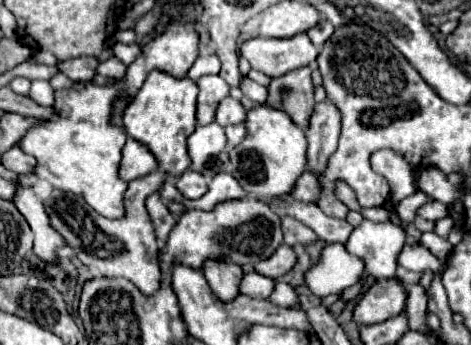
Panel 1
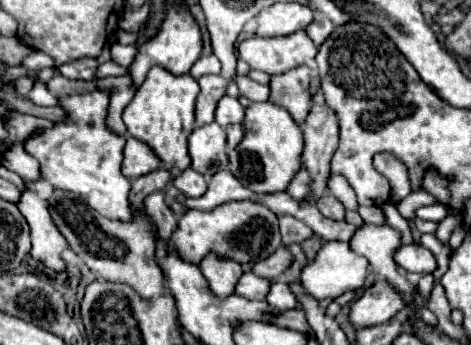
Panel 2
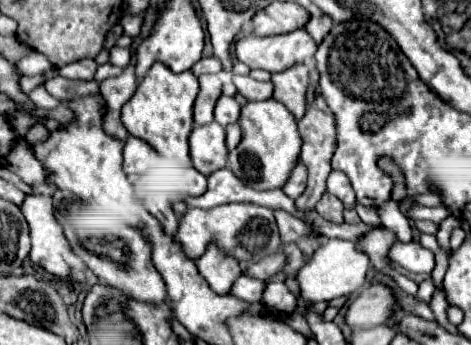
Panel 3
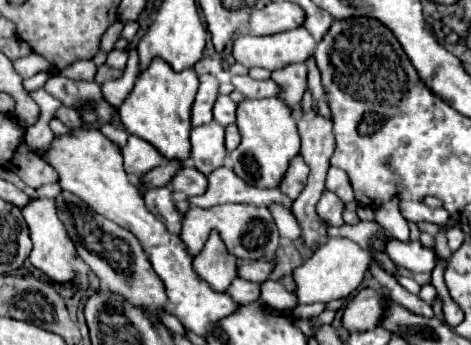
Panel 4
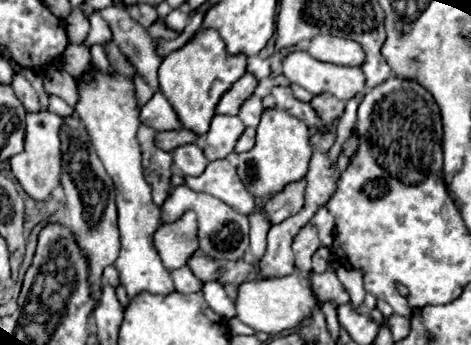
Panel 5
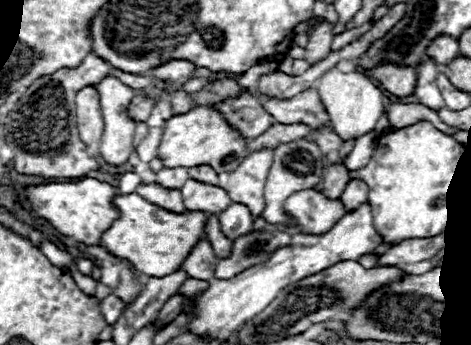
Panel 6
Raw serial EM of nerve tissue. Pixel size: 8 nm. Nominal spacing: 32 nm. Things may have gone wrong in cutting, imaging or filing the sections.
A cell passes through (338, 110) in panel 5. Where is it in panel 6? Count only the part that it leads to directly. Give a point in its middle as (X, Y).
(140, 108)

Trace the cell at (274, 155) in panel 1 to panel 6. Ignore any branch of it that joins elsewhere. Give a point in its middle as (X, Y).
(202, 136)

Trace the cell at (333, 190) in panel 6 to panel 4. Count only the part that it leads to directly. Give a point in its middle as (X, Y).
(257, 272)

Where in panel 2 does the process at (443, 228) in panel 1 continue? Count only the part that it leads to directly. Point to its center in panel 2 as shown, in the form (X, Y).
(445, 228)

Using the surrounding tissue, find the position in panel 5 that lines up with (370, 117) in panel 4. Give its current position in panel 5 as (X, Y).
(381, 182)

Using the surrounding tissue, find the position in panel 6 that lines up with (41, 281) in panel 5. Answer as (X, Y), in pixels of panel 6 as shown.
(396, 327)

